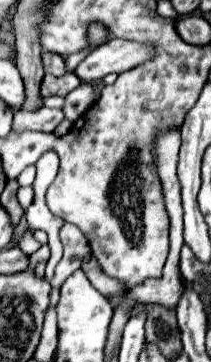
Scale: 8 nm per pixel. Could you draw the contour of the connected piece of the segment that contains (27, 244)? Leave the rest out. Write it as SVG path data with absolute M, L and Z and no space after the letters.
M27 229L27 231L23 233L23 237L21 237L21 241L19 241L19 249L23 249L23 251L29 253L29 255L39 249L39 241L35 241L33 229Z

